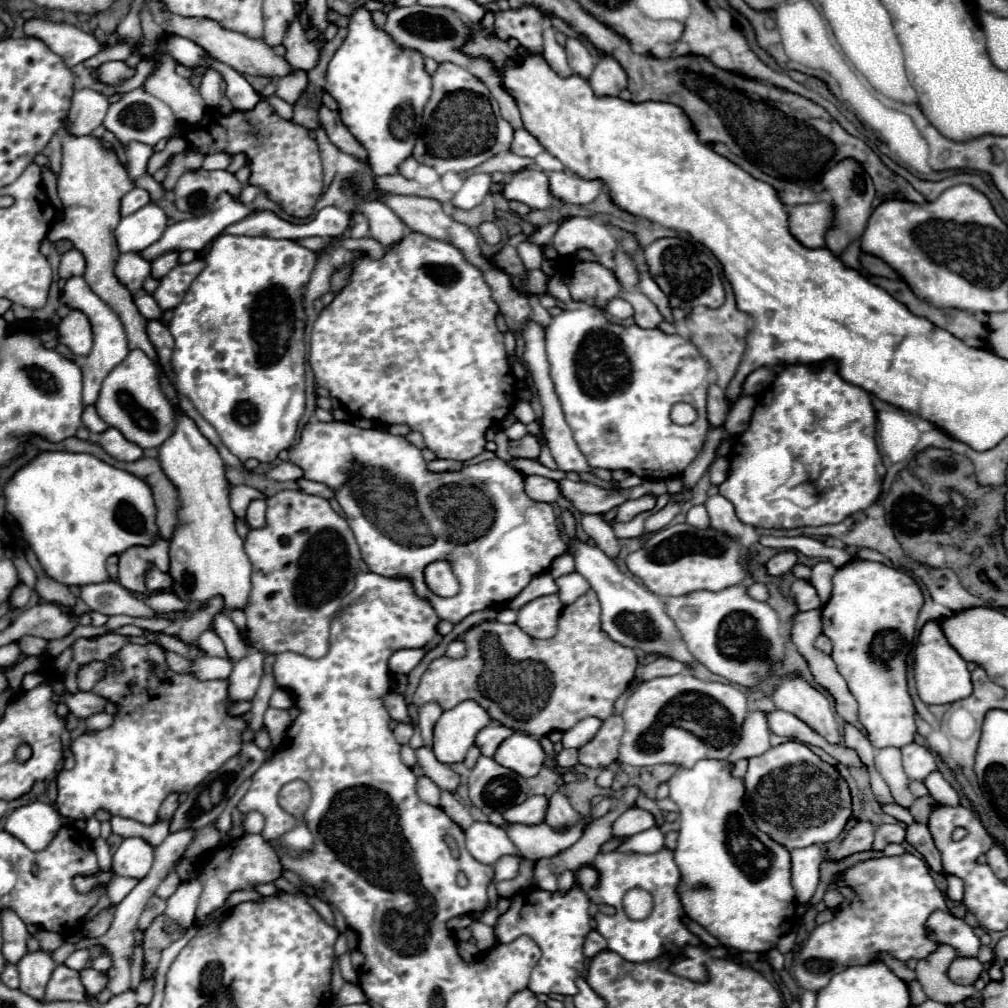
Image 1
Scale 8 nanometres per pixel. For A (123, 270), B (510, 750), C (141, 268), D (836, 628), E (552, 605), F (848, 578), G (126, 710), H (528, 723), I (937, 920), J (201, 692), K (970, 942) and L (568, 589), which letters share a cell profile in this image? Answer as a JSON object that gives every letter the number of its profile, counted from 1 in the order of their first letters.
{"A":1,"B":2,"C":1,"D":3,"E":4,"F":3,"G":5,"H":6,"I":7,"J":5,"K":7,"L":8}

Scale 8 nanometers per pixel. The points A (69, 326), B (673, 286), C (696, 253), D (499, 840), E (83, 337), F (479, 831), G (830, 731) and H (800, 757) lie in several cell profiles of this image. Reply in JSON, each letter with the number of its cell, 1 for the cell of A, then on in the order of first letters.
{"A":1,"B":2,"C":2,"D":3,"E":1,"F":3,"G":4,"H":5}

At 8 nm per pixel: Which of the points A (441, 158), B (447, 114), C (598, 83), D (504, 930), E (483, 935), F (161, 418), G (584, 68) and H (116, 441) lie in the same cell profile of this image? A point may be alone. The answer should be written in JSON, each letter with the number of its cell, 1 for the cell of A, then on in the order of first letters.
{"A":1,"B":1,"C":2,"D":3,"E":4,"F":5,"G":6,"H":7}

